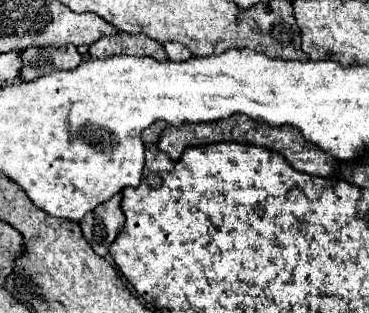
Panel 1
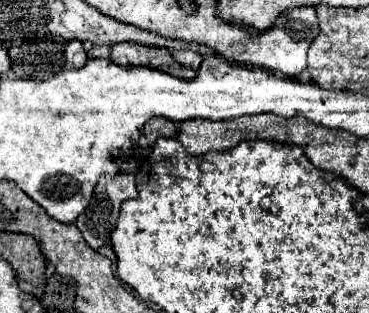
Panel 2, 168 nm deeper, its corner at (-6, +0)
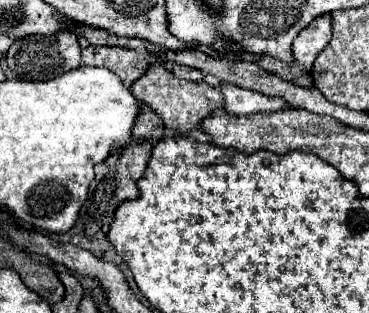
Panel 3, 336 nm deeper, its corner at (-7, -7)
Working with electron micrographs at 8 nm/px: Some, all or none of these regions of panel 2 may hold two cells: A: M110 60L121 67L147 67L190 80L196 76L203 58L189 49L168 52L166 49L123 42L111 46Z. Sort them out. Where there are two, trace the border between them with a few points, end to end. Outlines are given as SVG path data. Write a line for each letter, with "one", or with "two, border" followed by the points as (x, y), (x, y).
A: two, border (172, 52), (171, 55), (180, 64), (190, 67), (195, 71)

